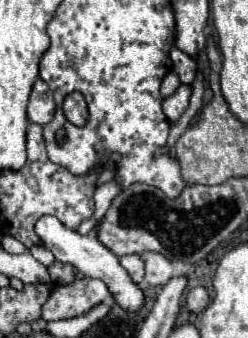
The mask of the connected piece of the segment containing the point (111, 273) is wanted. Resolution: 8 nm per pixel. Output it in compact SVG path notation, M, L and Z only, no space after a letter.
M52 215L40 217L40 221L36 223L36 233L38 233L38 237L42 239L44 247L54 253L56 261L70 263L76 271L80 271L80 273L86 275L86 277L102 279L102 281L108 285L114 301L116 301L124 311L134 313L134 311L140 311L140 309L142 309L142 305L146 303L144 289L130 279L128 271L120 265L118 255L114 255L108 247L104 247L94 235L92 235L92 237L90 237L90 235L78 235L76 231L66 229L66 227L64 227L56 217L52 217Z

